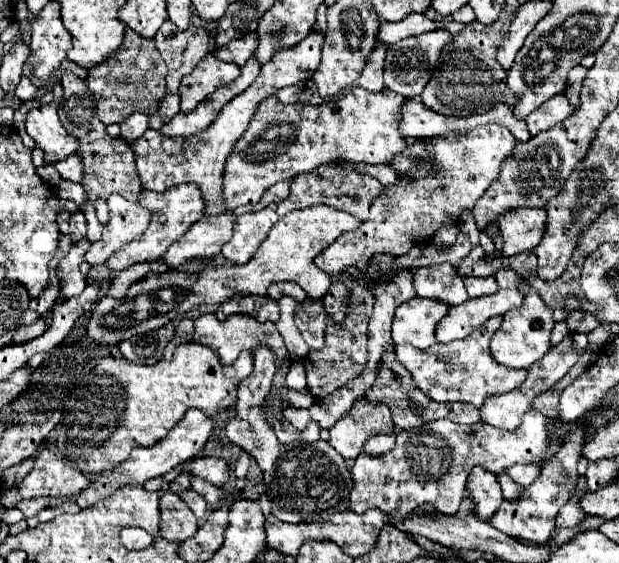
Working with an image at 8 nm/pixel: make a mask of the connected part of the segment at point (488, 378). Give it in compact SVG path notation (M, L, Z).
M503 318L487 320L481 328L473 330L467 338L451 344L435 344L427 350L419 350L411 344L397 344L397 360L411 372L417 388L421 388L435 402L467 402L477 408L485 398L511 392L525 380L525 370L513 370L497 364L489 352L489 340L501 326Z

